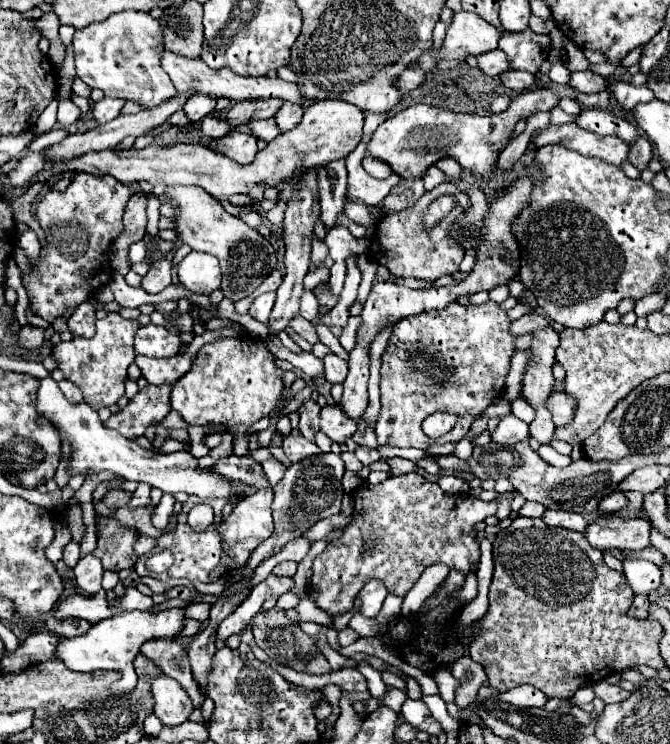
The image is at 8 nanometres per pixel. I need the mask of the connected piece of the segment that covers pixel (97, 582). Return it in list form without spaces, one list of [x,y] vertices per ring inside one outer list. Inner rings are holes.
[[[87,554],[77,562],[73,568],[77,586],[87,594],[97,594],[101,590],[101,578],[103,578],[103,566],[101,560],[97,560],[93,554]]]

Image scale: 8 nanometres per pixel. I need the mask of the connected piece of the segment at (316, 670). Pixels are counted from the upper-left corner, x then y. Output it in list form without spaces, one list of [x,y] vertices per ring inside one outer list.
[[[321,652],[305,668],[307,668],[309,674],[327,674],[327,672],[331,672],[331,666],[329,666],[329,662],[325,660],[325,656]]]

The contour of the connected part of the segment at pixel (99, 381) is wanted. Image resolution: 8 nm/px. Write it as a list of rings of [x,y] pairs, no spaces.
[[[109,312],[103,320],[97,320],[97,332],[93,338],[73,338],[53,348],[53,356],[57,358],[65,378],[83,392],[85,402],[95,410],[117,404],[117,400],[125,394],[127,368],[137,356],[133,338],[139,328],[141,324],[137,320],[125,320],[117,312]]]

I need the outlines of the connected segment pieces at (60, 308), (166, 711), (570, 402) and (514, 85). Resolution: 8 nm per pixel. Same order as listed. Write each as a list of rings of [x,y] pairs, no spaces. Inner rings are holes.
[[[75,174],[67,190],[47,192],[37,206],[37,220],[45,230],[47,242],[41,248],[39,264],[33,268],[23,248],[15,248],[13,260],[21,270],[21,284],[29,294],[31,312],[47,322],[63,316],[69,306],[79,306],[99,292],[111,276],[109,254],[113,242],[123,234],[121,222],[127,200],[135,194],[131,186],[125,186],[113,176]]]
[[[159,676],[153,680],[153,696],[155,696],[155,716],[163,722],[163,726],[177,726],[189,720],[193,712],[191,698],[187,692],[169,676]]]
[[[553,390],[551,396],[547,398],[547,410],[553,414],[553,422],[557,426],[565,426],[573,420],[575,414],[575,398],[567,396],[567,392]]]
[[[519,70],[505,72],[505,74],[501,74],[499,78],[501,78],[503,86],[507,86],[507,88],[511,88],[511,90],[517,90],[517,92],[529,90],[529,88],[533,88],[533,84],[535,84],[535,76],[533,76],[533,74],[529,74],[529,72],[519,72]]]

